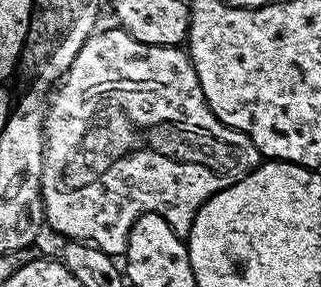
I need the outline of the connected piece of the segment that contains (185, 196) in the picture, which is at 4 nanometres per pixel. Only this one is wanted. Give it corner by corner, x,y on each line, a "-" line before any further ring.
112,27
113,29
102,28
94,31
79,47
79,55
75,55
75,63
66,71
61,78
57,89
47,101
45,110
45,150
43,151
43,179
41,180
41,198
45,208
45,225
53,228
61,236
61,239
71,241
87,241
91,245
98,245
108,257
120,258
125,252
129,242
129,232
139,219
141,213
154,213
163,219
182,239
188,238
191,227
195,223
195,215
211,195
239,183
251,171
255,171
261,164
263,158
261,153
251,143
247,135
227,127
218,117
213,114
207,99
203,95
203,87
199,87
199,75
195,75
195,67
191,63
188,52
176,45
148,45
139,43
131,35
127,35
124,29

